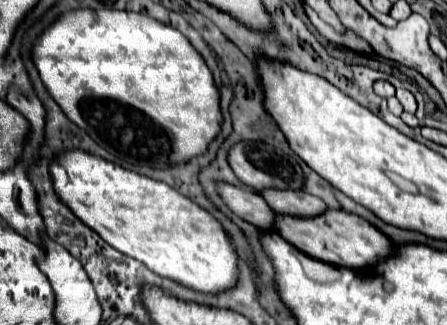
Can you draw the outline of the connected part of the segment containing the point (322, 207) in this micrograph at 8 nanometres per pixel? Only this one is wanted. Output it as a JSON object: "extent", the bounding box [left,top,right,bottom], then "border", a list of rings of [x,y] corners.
{"extent":[260,189,326,217],"border":[[[262,189],[260,195],[266,199],[266,203],[280,213],[300,215],[300,217],[316,217],[318,213],[326,211],[326,203],[310,193],[304,191],[292,191],[292,189]]]}

